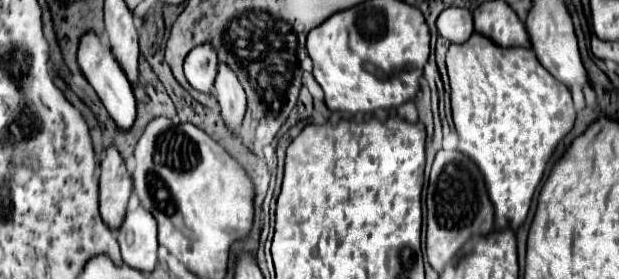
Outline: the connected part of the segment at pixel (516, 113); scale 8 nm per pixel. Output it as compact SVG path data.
M473 32L463 44L449 44L447 70L451 80L453 122L459 134L457 150L467 154L483 172L489 198L495 206L495 228L517 230L525 220L533 192L543 176L557 142L573 128L575 106L571 92L541 66L533 48L495 46L487 36Z

